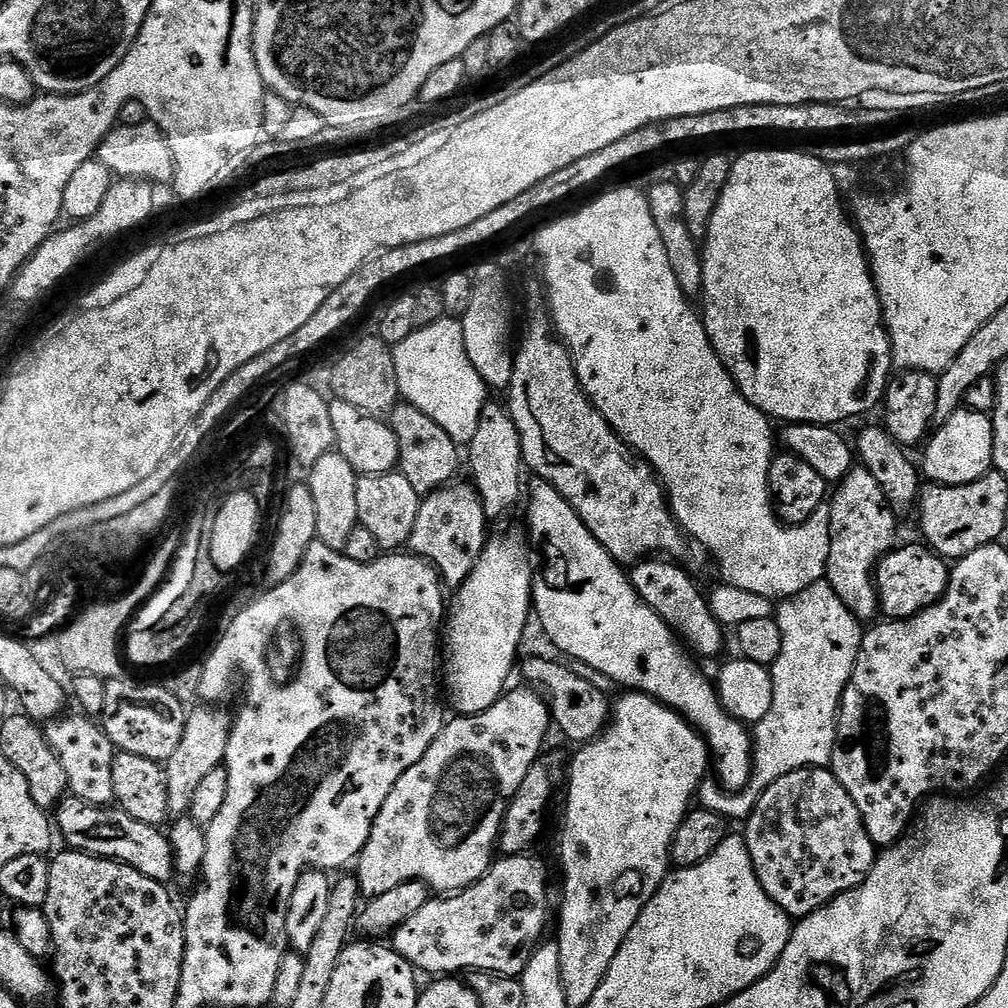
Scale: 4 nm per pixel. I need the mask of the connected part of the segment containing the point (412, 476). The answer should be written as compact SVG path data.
M407 402L397 403L390 423L394 430L394 438L398 438L398 471L404 475L406 482L410 482L410 486L414 486L414 490L418 490L422 498L457 479L456 471L462 468L462 452L454 438L450 438L446 430L442 430L442 426L438 426L432 418L426 418L422 410Z

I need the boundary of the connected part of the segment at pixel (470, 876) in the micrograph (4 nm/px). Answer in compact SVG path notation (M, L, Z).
M521 687L513 692L512 689L505 691L485 712L449 719L438 738L434 738L430 750L398 778L370 830L366 846L360 851L357 868L354 868L356 881L365 897L387 894L394 886L411 880L421 880L436 894L455 894L488 873L498 852L500 827L506 810L514 794L518 794L518 786L522 786L522 778L526 778L530 766L539 761L540 747L552 724L552 714L544 696L535 687Z

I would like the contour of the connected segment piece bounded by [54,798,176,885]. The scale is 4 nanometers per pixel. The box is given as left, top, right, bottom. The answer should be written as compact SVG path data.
M75 798L60 801L54 812L54 824L64 835L69 849L89 852L91 856L105 856L107 860L117 860L119 864L134 866L146 878L154 878L159 884L167 885L176 871L176 858L172 855L172 844L167 835L157 825L138 822L130 814L116 806L84 804Z

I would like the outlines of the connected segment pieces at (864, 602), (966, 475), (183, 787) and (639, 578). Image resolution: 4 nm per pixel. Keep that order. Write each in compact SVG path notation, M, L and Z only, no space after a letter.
M863 466L853 467L848 477L839 481L831 493L830 538L832 541L830 542L826 579L834 590L834 594L838 594L838 598L842 598L842 602L861 622L872 622L877 619L878 597L874 583L874 569L885 554L897 547L896 520L898 520L897 513L893 512L884 501L882 486L878 486L878 482L874 482L874 474L870 474L870 470Z
M965 406L950 414L950 418L946 418L946 422L931 433L930 439L923 445L922 472L933 484L946 486L969 484L985 476L993 467L993 450L994 430L991 415L987 412L975 412L974 409Z
M193 707L187 713L182 742L178 742L178 750L174 750L172 757L166 761L164 769L168 782L168 793L170 794L168 815L172 818L184 818L191 813L194 793L197 792L199 784L205 780L206 774L210 774L210 770L223 765L226 746L230 738L233 717L227 716L222 710L223 707L198 707Z
M649 558L639 561L630 572L634 590L640 595L642 602L646 602L650 610L661 616L697 657L716 656L724 648L726 629L714 618L708 605L708 596L700 593L699 586L688 577L687 570L679 568L676 564L679 563L668 558Z

